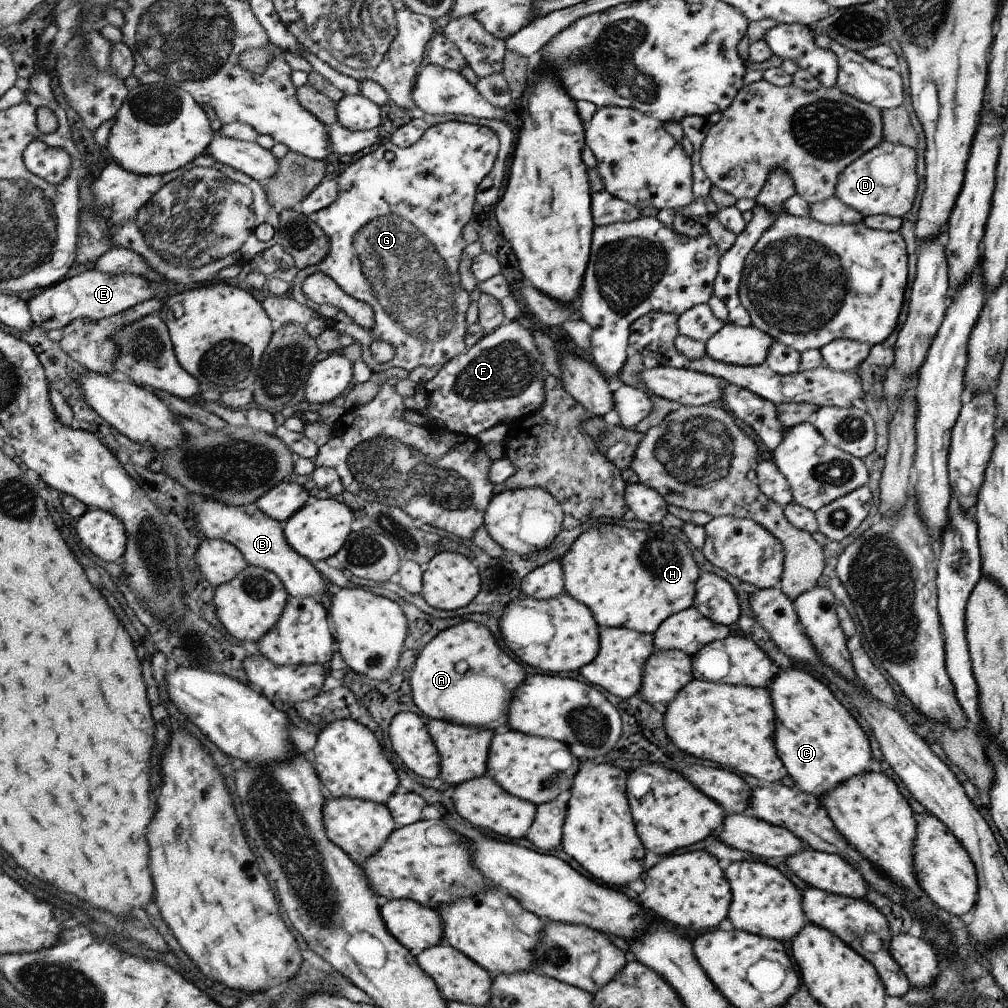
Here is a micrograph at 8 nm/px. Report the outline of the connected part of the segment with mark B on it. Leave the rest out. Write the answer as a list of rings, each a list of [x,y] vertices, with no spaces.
[[[194,496],[192,500],[196,506],[196,522],[207,539],[226,540],[236,545],[249,566],[276,573],[285,586],[286,593],[292,598],[320,599],[330,588],[334,590],[328,579],[286,541],[285,523],[266,516],[256,504],[230,506],[214,498],[194,498]]]

